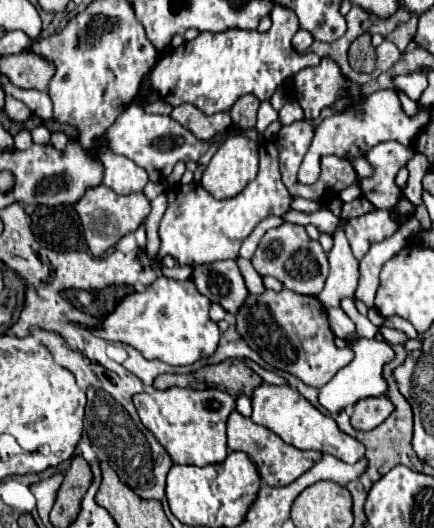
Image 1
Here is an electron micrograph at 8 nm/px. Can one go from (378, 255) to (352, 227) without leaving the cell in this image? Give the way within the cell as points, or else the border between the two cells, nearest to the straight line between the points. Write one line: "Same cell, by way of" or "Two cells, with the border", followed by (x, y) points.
Two cells, with the border (360, 261), (372, 248), (373, 244), (378, 244), (387, 238), (391, 238), (400, 228), (401, 222)

